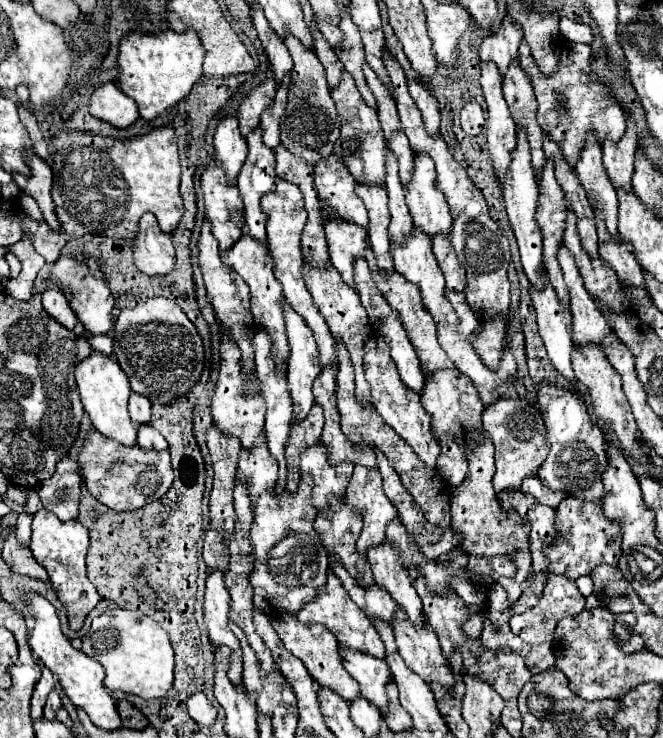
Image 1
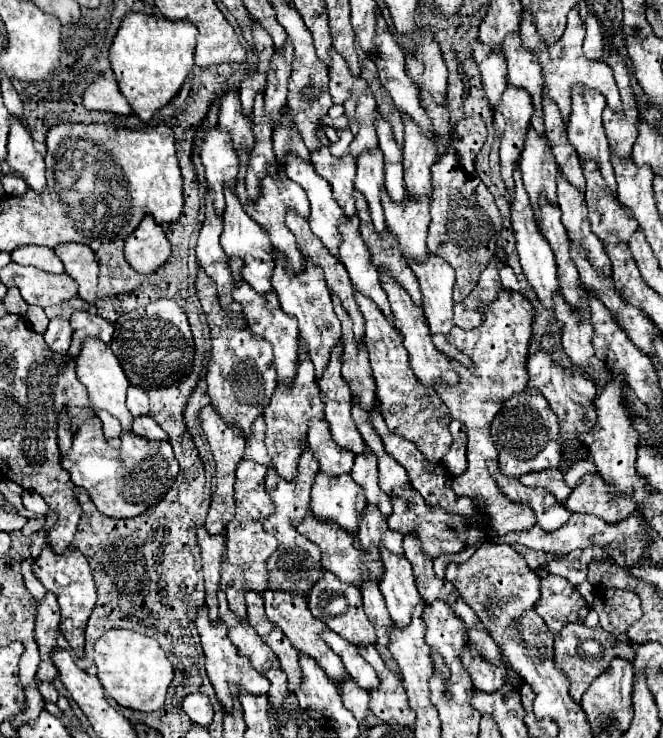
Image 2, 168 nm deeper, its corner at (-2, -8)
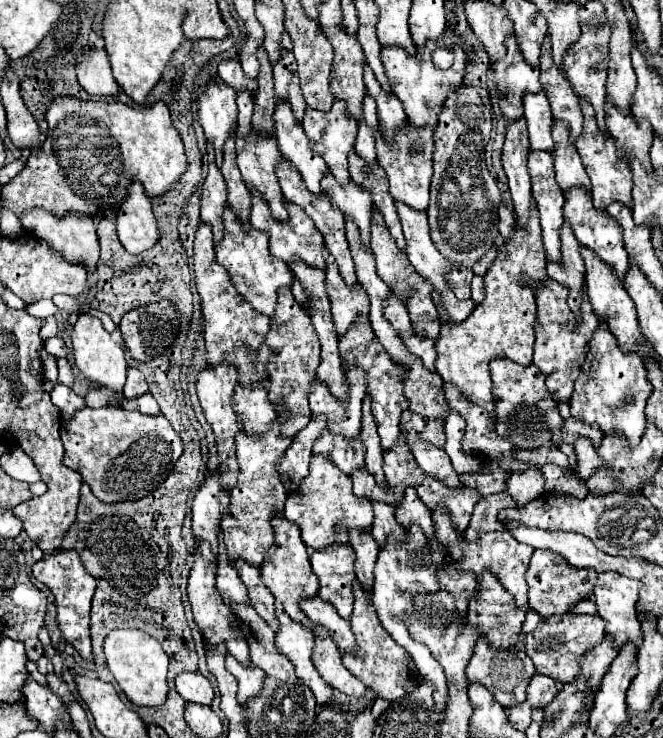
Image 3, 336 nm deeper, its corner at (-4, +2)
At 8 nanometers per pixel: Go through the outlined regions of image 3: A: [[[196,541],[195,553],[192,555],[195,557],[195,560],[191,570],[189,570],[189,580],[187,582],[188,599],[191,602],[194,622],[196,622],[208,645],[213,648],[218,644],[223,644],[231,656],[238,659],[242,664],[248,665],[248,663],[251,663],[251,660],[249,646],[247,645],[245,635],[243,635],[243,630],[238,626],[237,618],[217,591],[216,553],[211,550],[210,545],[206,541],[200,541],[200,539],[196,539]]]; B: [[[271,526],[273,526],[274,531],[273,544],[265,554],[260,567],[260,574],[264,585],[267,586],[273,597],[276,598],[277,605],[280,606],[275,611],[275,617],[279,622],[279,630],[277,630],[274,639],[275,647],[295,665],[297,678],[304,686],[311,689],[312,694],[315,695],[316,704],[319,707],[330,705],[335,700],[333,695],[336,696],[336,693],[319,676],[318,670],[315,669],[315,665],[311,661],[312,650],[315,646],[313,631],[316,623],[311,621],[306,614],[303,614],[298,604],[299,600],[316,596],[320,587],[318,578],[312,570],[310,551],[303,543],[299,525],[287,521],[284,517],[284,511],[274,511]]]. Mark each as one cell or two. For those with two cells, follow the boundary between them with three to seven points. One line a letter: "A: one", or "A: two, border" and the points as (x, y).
A: one
B: two, border (280, 606), (294, 621), (306, 625), (312, 631)

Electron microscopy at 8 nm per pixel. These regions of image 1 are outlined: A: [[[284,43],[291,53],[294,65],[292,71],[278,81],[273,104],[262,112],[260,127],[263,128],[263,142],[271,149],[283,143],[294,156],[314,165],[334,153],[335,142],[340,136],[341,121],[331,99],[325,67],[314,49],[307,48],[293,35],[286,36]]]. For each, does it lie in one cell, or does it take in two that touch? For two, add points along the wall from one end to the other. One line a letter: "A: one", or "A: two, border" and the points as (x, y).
A: two, border (290, 73), (287, 101), (279, 121), (279, 139), (281, 142)

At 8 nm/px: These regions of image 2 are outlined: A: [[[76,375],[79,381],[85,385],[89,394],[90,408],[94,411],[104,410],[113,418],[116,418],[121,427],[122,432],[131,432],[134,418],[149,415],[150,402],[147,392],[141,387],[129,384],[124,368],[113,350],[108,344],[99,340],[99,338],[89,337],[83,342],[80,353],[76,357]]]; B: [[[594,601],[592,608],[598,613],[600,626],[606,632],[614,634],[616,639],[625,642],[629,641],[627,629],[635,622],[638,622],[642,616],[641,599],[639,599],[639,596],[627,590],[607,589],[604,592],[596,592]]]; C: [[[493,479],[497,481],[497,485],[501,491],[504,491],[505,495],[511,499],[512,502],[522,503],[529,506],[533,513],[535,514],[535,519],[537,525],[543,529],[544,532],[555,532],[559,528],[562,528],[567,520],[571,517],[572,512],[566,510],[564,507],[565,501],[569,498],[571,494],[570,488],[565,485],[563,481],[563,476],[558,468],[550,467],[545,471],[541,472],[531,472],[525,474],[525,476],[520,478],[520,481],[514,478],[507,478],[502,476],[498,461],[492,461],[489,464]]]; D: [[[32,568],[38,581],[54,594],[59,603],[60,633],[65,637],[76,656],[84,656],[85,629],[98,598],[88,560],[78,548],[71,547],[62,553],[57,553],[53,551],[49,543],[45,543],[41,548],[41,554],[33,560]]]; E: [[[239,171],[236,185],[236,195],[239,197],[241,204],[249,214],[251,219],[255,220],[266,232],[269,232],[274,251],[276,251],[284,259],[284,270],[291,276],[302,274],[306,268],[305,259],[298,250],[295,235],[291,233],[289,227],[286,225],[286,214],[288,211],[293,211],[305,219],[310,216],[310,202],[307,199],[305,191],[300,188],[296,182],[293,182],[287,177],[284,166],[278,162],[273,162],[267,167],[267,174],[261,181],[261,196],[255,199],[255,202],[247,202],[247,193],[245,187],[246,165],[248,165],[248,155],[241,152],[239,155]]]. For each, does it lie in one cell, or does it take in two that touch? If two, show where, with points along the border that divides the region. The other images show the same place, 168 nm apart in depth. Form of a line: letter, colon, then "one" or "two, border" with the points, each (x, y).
A: two, border (130, 385), (125, 395), (125, 405), (134, 417)
B: one
C: two, border (519, 483), (530, 487), (544, 487), (563, 504)
D: one
E: one

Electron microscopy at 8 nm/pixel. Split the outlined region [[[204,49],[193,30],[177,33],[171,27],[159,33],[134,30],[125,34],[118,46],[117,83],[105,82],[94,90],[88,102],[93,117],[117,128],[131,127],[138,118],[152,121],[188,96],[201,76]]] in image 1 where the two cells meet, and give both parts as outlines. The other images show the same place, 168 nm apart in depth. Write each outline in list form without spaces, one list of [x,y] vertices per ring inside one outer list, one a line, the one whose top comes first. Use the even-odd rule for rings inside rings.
[[[171,27],[159,33],[134,30],[125,34],[118,46],[117,83],[119,89],[137,104],[140,118],[152,121],[188,96],[201,76],[204,49],[193,30],[177,33]]]
[[[105,82],[94,90],[88,102],[93,117],[117,128],[131,127],[140,117],[137,104],[126,96],[116,82]]]

